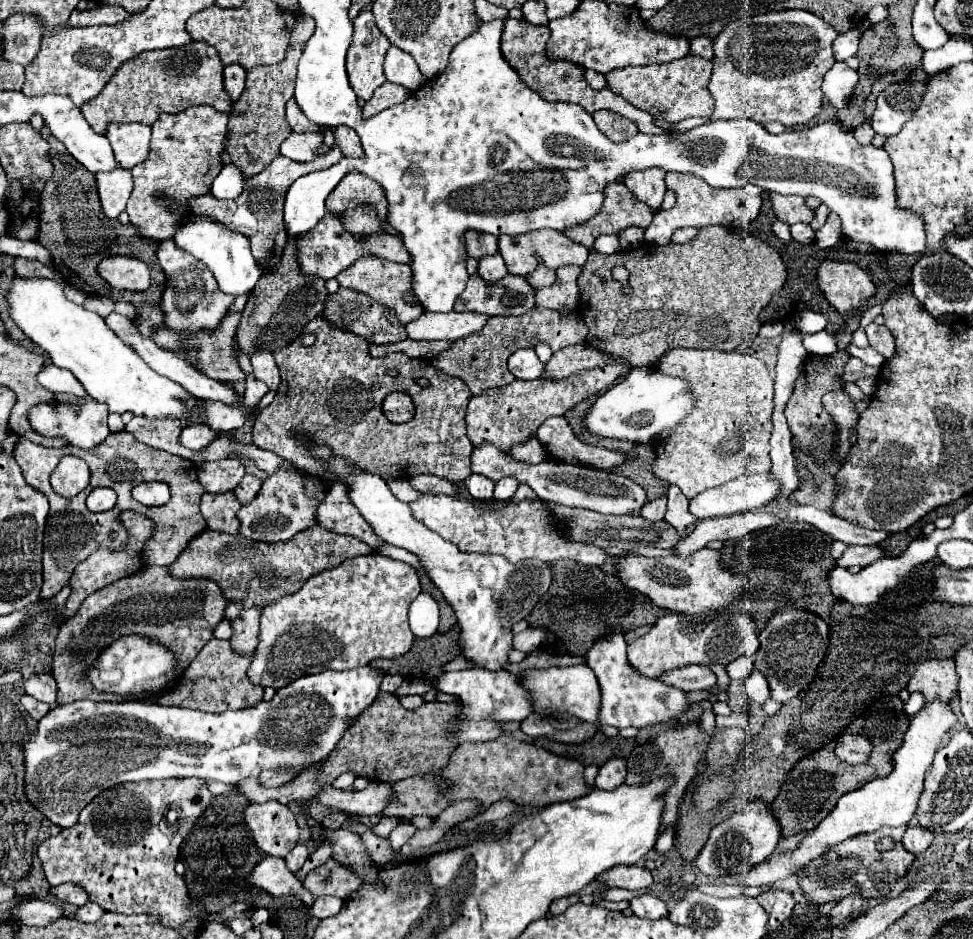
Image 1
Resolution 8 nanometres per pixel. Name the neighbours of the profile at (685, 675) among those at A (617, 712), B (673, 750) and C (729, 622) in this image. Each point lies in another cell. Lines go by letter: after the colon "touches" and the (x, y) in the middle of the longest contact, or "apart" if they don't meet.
A: touches (672, 685)
B: apart
C: touches (683, 666)

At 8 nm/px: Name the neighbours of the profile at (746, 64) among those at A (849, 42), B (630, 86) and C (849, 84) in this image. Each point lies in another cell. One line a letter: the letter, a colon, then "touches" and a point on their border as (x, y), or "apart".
A: touches (832, 48)
B: touches (709, 90)
C: touches (823, 79)

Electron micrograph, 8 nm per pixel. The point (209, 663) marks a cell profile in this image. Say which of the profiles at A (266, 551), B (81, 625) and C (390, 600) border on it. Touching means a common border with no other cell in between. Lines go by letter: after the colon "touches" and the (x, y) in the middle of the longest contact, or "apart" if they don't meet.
A: apart
B: touches (196, 655)
C: touches (248, 675)

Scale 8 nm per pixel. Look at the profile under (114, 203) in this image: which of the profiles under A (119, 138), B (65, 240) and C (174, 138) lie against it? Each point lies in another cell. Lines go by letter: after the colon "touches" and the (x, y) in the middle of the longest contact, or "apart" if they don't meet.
A: touches (123, 168)
B: touches (100, 201)
C: touches (132, 189)

